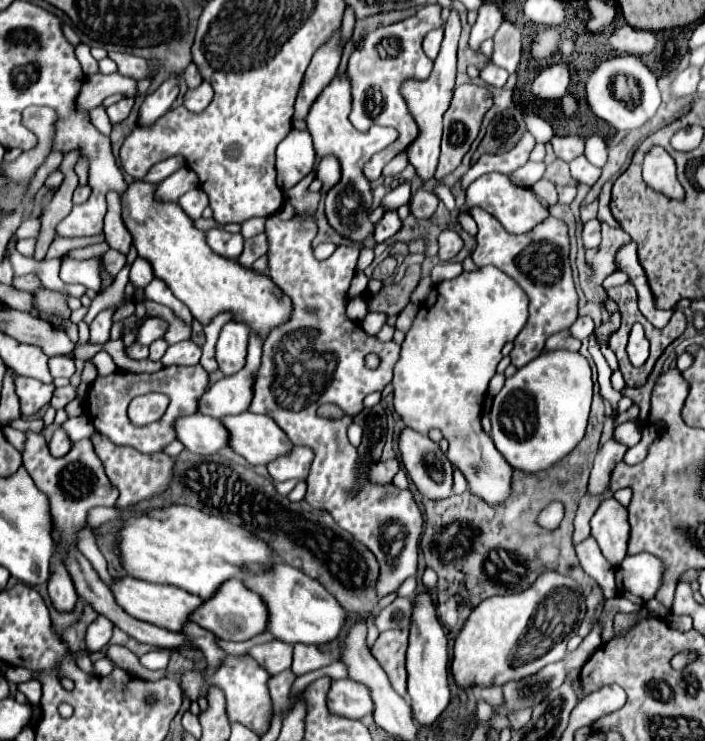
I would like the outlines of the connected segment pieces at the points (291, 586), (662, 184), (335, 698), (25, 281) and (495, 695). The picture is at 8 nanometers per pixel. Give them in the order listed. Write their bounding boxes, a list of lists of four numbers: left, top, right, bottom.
[[244,564,348,648],[644,146,684,200],[328,678,374,720],[12,274,42,294],[480,688,504,708]]

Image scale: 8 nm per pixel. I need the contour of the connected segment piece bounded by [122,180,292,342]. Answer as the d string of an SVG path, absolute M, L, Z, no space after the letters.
M138 180L122 194L122 216L132 234L138 256L152 264L154 276L162 278L170 286L172 294L190 308L192 316L202 326L208 326L214 316L230 312L232 320L244 324L264 342L274 328L282 326L292 316L290 296L272 282L266 270L256 272L252 268L244 268L238 260L218 256L206 244L204 232L194 228L190 216L186 216L178 204L156 202L154 190L154 184Z

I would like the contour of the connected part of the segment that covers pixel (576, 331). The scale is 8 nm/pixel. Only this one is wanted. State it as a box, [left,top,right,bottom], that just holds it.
[570,316,594,340]

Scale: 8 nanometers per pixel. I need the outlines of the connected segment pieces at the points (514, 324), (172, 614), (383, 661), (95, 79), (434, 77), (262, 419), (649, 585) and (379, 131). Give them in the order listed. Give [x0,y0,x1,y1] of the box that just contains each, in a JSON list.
[[394,266,528,506],[114,578,202,632],[372,630,408,696],[78,72,138,112],[402,10,460,182],[222,412,294,466],[616,554,666,606],[306,76,398,242]]

